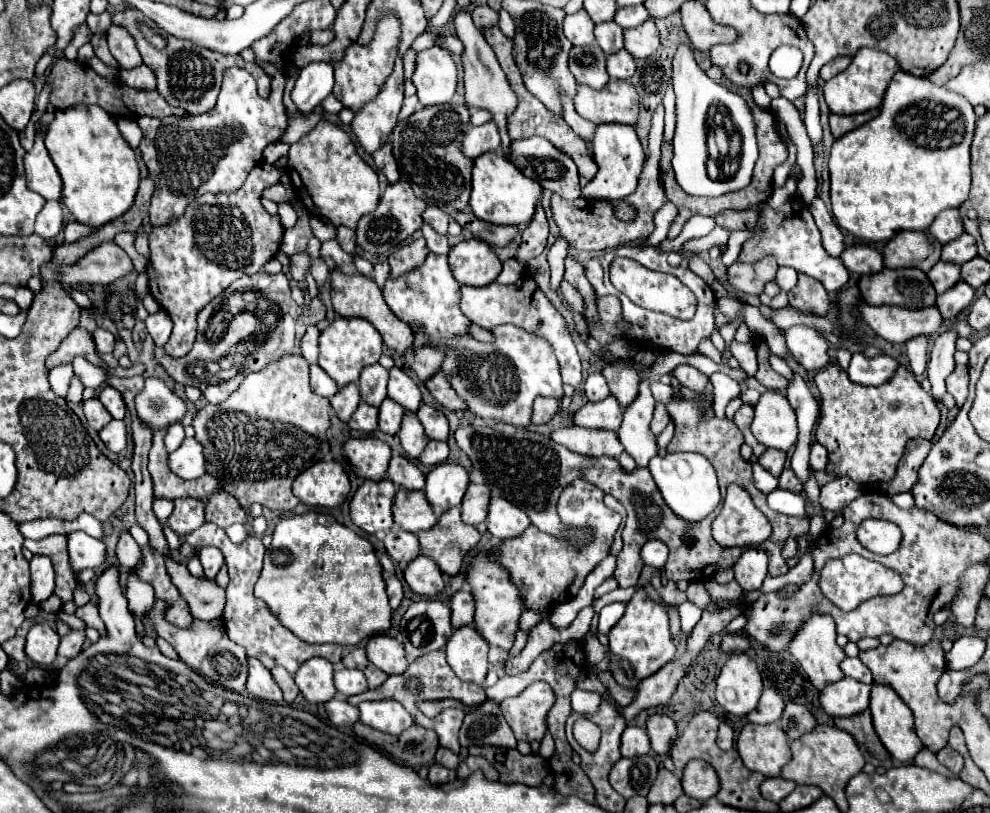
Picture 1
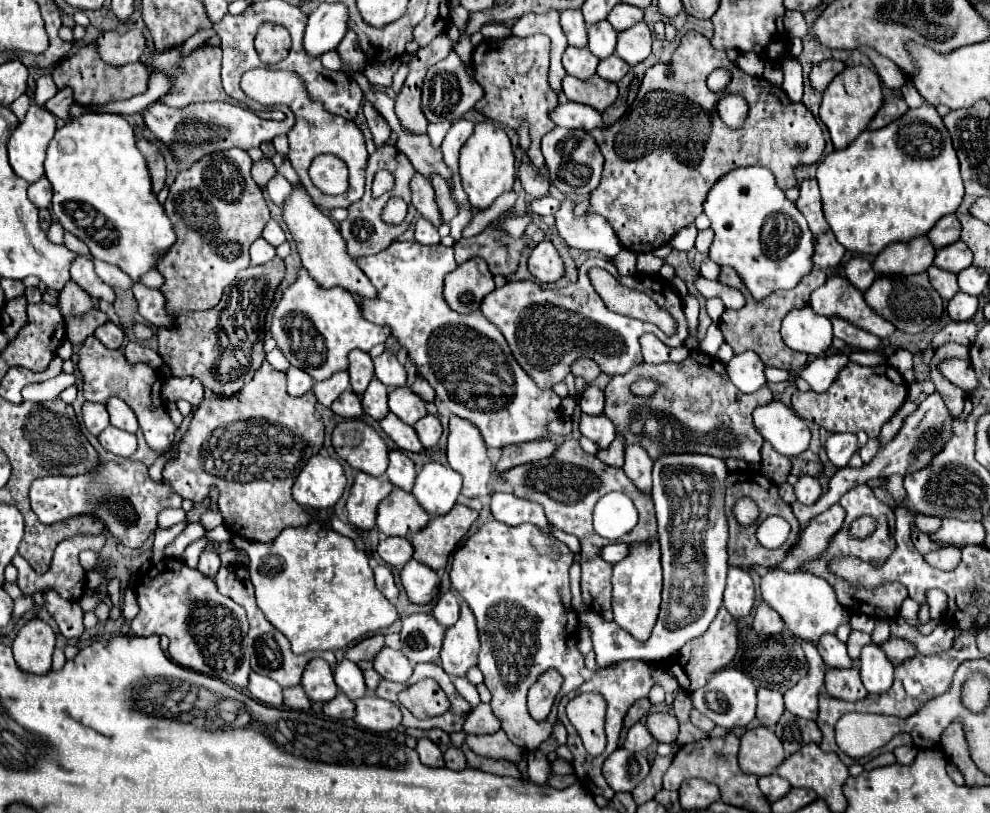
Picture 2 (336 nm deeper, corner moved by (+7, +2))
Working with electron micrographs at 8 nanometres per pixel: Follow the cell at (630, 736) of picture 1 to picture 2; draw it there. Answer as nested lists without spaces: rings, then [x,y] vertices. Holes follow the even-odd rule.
[[[639,722],[639,724],[635,724],[633,728],[629,728],[623,746],[625,746],[629,752],[641,752],[641,750],[645,750],[653,740],[655,740],[655,738],[653,738],[651,732],[647,730],[647,726]]]

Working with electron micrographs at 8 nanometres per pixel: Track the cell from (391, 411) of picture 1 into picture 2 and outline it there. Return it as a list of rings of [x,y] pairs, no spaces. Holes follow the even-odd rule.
[[[377,378],[371,380],[371,384],[367,386],[367,392],[361,396],[361,404],[363,404],[363,412],[369,414],[375,420],[381,420],[389,414],[389,406],[387,406],[387,386],[381,384]]]

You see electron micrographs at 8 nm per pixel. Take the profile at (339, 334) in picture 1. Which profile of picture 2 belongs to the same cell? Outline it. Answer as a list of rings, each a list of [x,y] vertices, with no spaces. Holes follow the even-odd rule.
[[[301,266],[295,282],[283,290],[281,300],[273,310],[271,336],[291,366],[305,368],[311,378],[319,382],[339,370],[347,370],[347,354],[351,350],[359,348],[369,352],[375,344],[385,342],[391,332],[387,326],[367,322],[361,316],[351,292],[343,288],[321,288]]]

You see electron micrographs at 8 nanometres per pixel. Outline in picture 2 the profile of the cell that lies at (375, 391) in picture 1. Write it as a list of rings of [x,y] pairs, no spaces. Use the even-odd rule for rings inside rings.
[[[361,350],[349,352],[349,376],[351,376],[351,390],[361,396],[373,378],[373,360],[367,352]]]

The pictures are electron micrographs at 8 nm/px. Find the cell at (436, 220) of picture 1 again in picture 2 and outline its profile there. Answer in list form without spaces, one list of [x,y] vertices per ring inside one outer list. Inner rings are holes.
[[[417,220],[415,222],[415,240],[423,246],[433,246],[439,242],[439,234],[437,228],[433,224],[429,224],[427,220]]]

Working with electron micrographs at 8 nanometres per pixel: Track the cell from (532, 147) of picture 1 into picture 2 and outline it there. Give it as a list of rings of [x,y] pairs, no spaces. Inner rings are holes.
[[[553,128],[543,136],[541,142],[543,156],[549,168],[549,180],[557,186],[559,192],[571,198],[589,196],[601,182],[603,170],[603,154],[595,142],[595,138],[587,130],[569,130],[569,128]]]

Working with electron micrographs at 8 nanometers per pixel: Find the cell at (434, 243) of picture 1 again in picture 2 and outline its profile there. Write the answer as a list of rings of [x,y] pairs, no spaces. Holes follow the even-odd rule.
[[[443,122],[443,124],[429,124],[429,130],[427,130],[427,132],[429,132],[429,138],[431,138],[433,146],[439,146],[439,144],[443,142],[443,138],[445,138],[449,126],[451,126],[451,122]]]

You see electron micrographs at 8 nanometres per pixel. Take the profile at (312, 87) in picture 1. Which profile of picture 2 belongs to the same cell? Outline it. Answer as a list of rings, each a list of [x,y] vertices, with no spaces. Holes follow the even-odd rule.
[[[323,2],[319,4],[319,8],[315,8],[309,14],[309,22],[307,22],[307,30],[305,30],[305,50],[311,56],[321,56],[327,50],[335,50],[337,44],[343,40],[343,36],[349,30],[349,10],[343,2]]]

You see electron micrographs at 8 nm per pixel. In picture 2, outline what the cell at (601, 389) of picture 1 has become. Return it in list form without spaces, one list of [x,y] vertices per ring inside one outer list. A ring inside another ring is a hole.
[[[587,386],[587,390],[583,392],[583,396],[579,400],[581,412],[585,412],[589,416],[599,416],[603,412],[603,406],[605,406],[603,390],[597,386]]]

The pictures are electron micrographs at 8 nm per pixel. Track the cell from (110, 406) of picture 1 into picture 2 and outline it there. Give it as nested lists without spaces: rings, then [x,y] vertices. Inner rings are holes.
[[[113,398],[107,402],[107,412],[111,416],[111,424],[121,428],[121,430],[127,430],[131,434],[135,434],[139,430],[139,424],[137,424],[137,416],[135,412],[121,400],[121,398]]]

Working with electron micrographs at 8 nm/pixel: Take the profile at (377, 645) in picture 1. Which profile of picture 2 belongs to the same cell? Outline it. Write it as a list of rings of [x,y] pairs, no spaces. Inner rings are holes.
[[[383,648],[373,660],[373,666],[381,674],[381,678],[391,680],[391,682],[407,682],[413,672],[413,666],[403,656],[403,652],[393,650],[393,648]]]

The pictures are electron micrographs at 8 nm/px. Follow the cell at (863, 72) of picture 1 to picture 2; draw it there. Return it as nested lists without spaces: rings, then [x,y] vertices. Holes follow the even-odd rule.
[[[853,66],[837,74],[833,82],[827,86],[827,90],[823,92],[823,102],[819,108],[819,118],[827,126],[835,150],[847,148],[861,132],[865,132],[869,128],[869,122],[881,108],[881,104],[883,104],[881,80],[875,70],[867,66]]]

